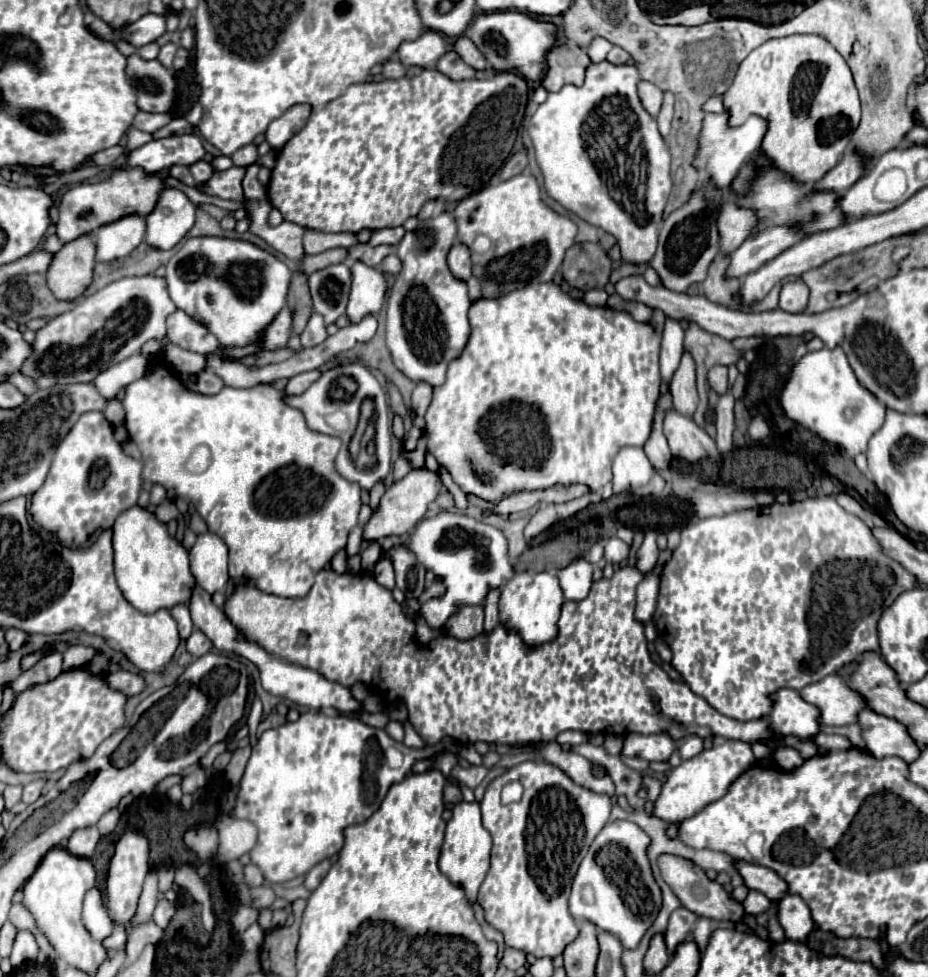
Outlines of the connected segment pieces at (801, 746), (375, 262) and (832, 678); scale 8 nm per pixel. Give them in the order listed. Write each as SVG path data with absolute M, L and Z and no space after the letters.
M786 737L786 743L788 743L788 747L794 747L798 753L802 753L802 759L820 755L820 747L816 743L802 743L800 739L794 739L794 737Z
M354 245L348 249L348 257L346 261L362 261L370 267L378 267L380 261L390 255L394 249L392 247L386 247L386 245L380 245L380 247L372 247L372 245Z
M828 675L818 683L806 685L800 697L820 709L824 725L852 725L858 711L866 707L864 699L838 675Z

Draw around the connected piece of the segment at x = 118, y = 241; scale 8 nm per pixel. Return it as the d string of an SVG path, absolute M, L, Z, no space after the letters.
M118 219L118 223L112 223L110 227L100 227L94 235L96 261L110 263L130 255L144 241L144 233L144 219Z

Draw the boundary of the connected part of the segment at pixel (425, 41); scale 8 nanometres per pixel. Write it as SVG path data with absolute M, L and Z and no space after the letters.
M426 31L414 41L402 41L396 53L406 67L418 65L430 69L446 53L446 41L440 33Z

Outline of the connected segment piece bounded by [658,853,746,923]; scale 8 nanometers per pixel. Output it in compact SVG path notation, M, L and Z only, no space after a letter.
M662 853L658 857L658 869L662 873L662 879L670 885L670 889L674 891L674 895L682 901L682 905L686 909L690 909L692 913L696 913L698 917L710 917L710 919L718 919L718 921L734 921L734 923L742 923L746 911L744 905L740 901L734 901L732 895L718 885L716 881L710 881L706 877L706 873L692 861L676 857L676 855L668 855Z

